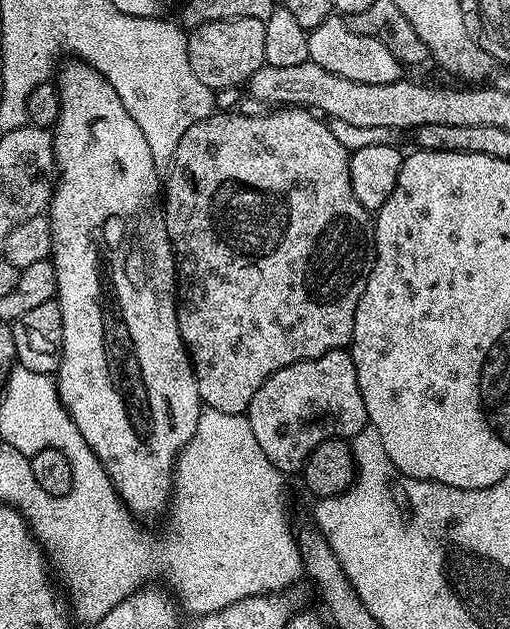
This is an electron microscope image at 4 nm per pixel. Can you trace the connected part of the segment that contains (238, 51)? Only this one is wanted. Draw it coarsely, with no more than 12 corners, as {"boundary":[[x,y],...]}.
{"boundary":[[257,18],[190,29],[189,66],[212,90],[246,85],[264,67]]}

